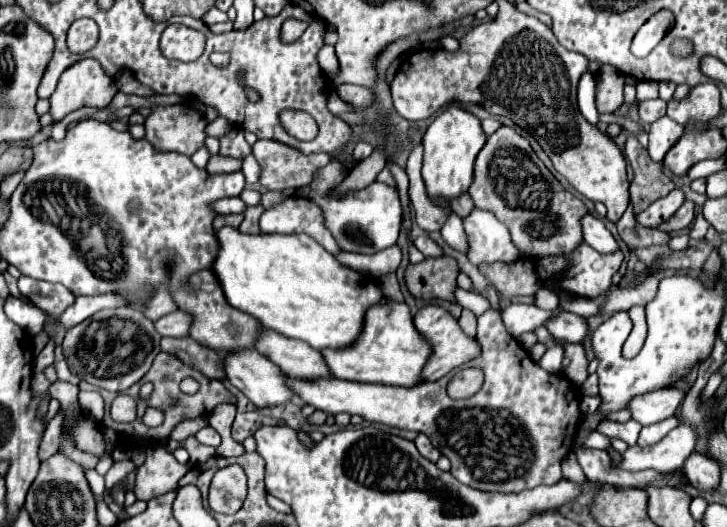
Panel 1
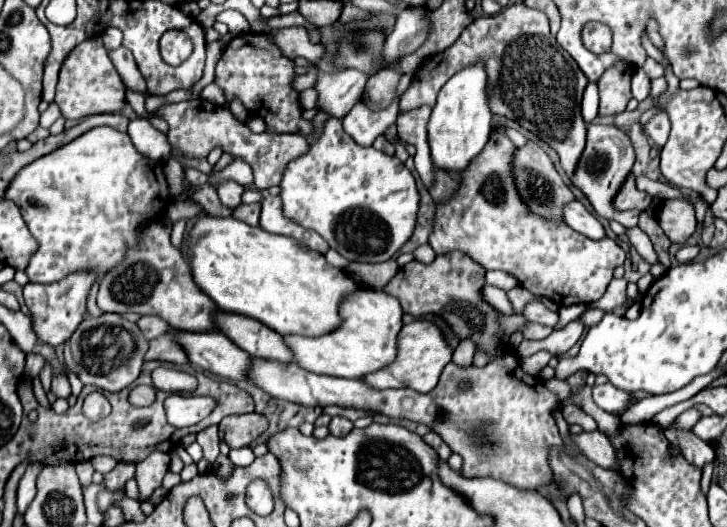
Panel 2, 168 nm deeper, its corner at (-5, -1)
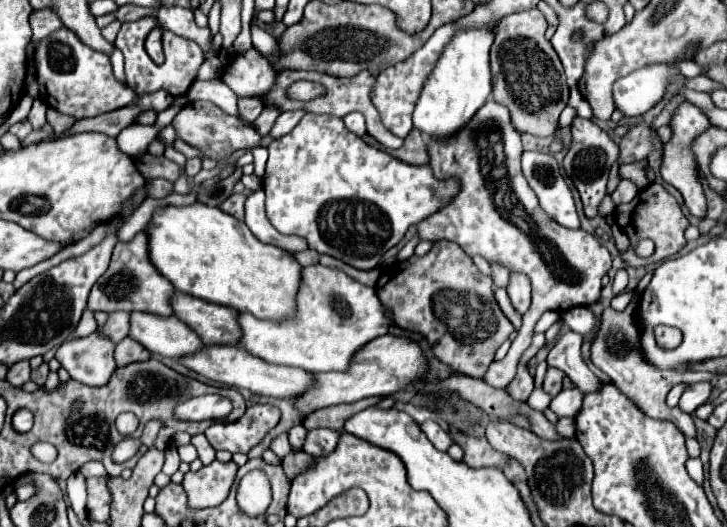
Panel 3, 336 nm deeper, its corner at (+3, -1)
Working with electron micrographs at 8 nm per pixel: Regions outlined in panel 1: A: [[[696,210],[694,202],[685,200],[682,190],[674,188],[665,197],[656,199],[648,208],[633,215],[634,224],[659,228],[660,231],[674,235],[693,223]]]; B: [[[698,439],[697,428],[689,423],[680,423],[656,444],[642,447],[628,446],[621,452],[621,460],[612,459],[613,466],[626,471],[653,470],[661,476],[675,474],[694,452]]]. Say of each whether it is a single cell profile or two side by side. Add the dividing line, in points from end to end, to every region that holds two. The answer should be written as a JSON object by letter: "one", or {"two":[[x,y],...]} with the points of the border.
{"A":{"two":[[685,200],[671,215],[659,227]]},"B":"one"}

